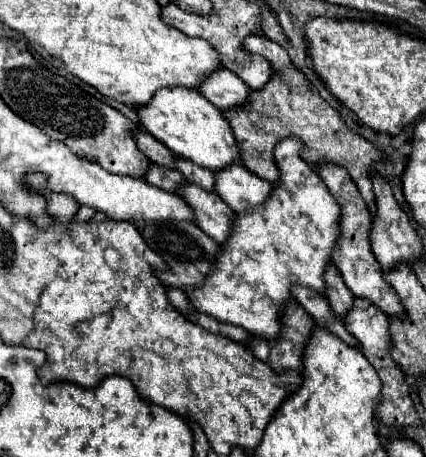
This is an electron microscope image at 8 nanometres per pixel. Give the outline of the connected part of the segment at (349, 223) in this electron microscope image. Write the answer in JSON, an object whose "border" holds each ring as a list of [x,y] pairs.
{"border":[[[321,164],[315,170],[323,178],[323,182],[327,184],[327,188],[331,190],[331,194],[337,198],[337,202],[341,204],[341,244],[333,252],[333,262],[335,262],[337,270],[341,272],[347,288],[357,298],[365,298],[365,300],[377,304],[391,318],[393,316],[405,316],[405,308],[401,306],[395,290],[385,282],[383,270],[379,268],[379,262],[377,262],[375,254],[371,252],[373,216],[369,214],[369,210],[367,210],[365,200],[361,198],[361,194],[357,194],[357,186],[353,186],[353,180],[349,178],[347,170],[341,168],[341,166]]]}

